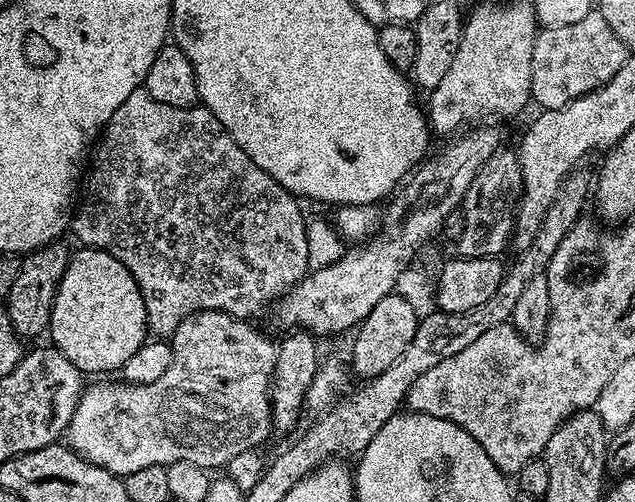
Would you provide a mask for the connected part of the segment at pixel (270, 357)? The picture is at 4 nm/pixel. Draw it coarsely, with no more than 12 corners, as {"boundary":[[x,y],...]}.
{"boundary":[[205,309],[156,383],[87,384],[64,434],[125,479],[272,433],[279,346]]}

